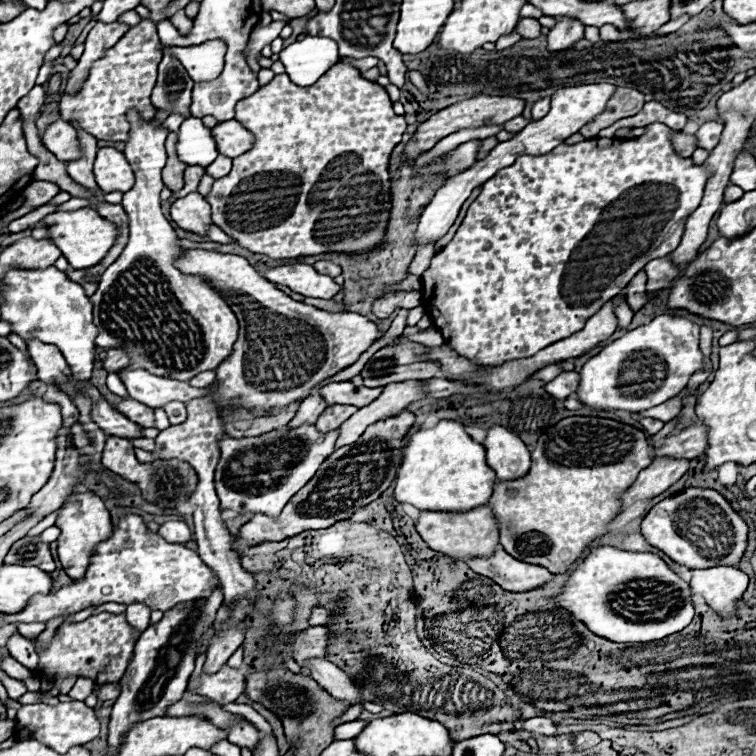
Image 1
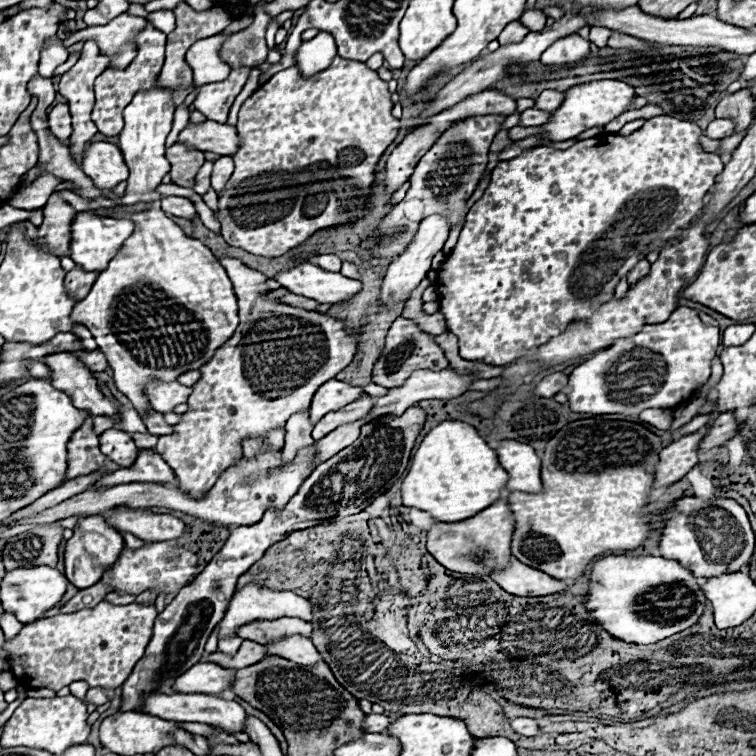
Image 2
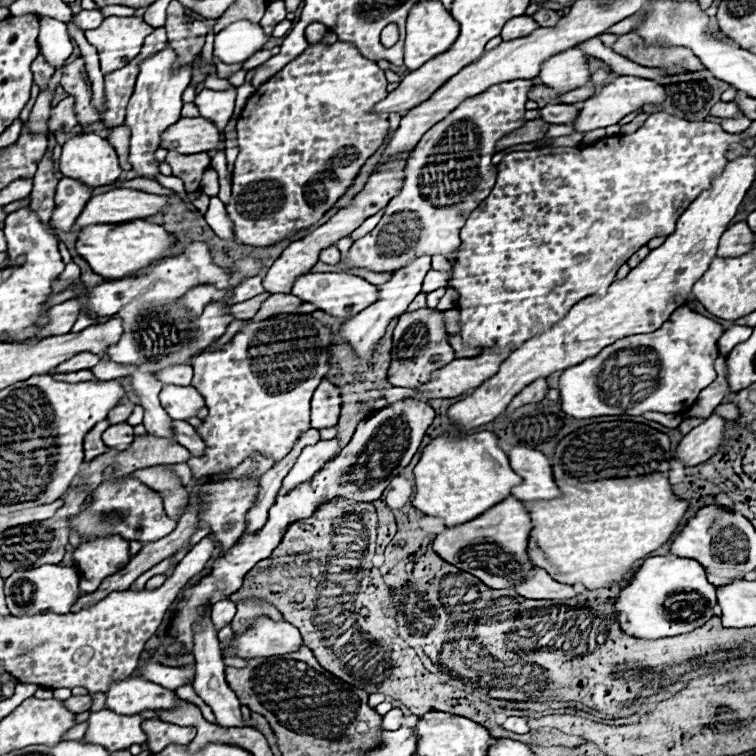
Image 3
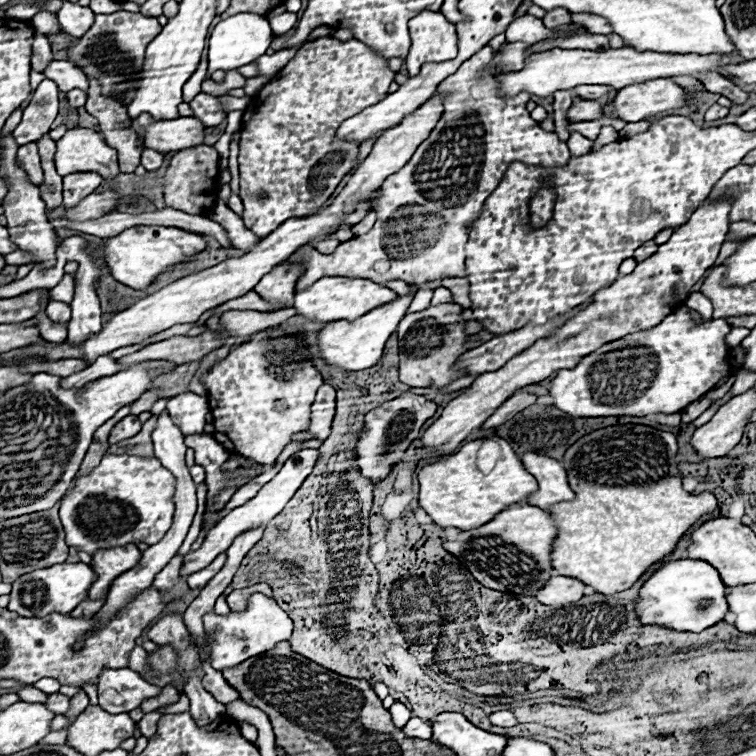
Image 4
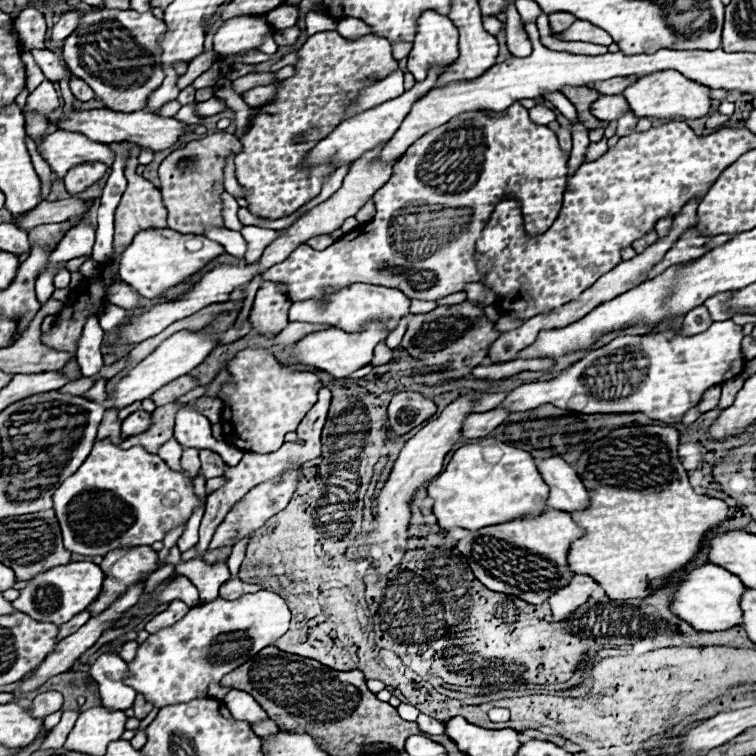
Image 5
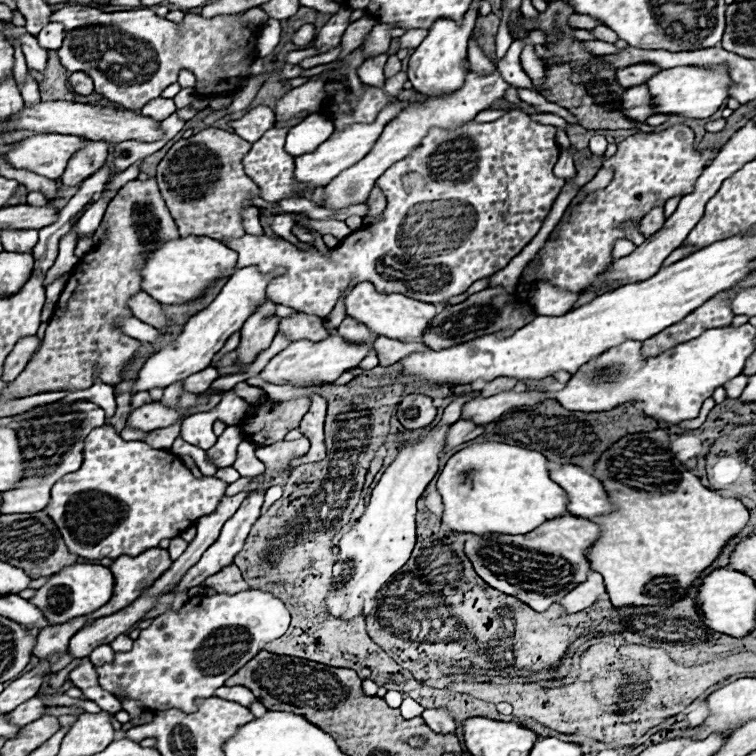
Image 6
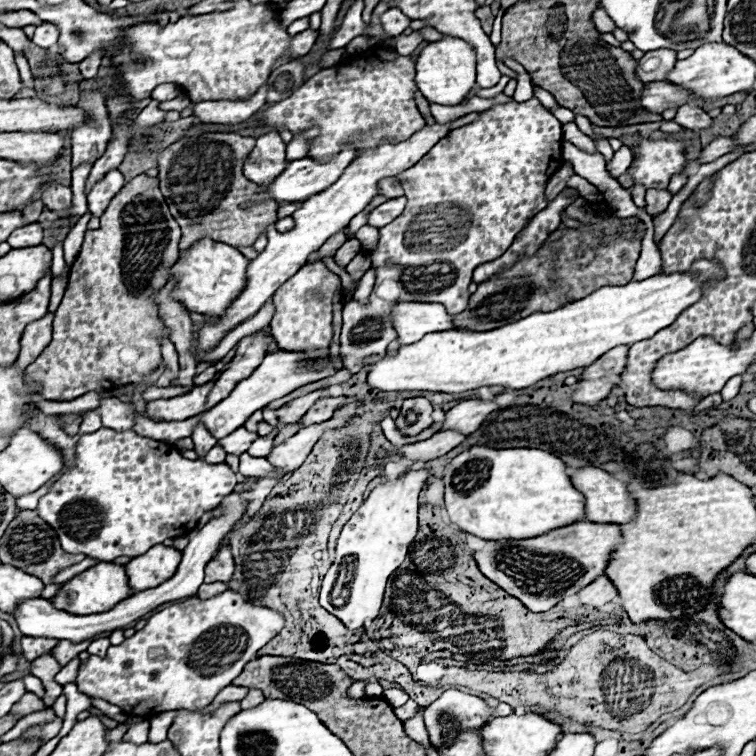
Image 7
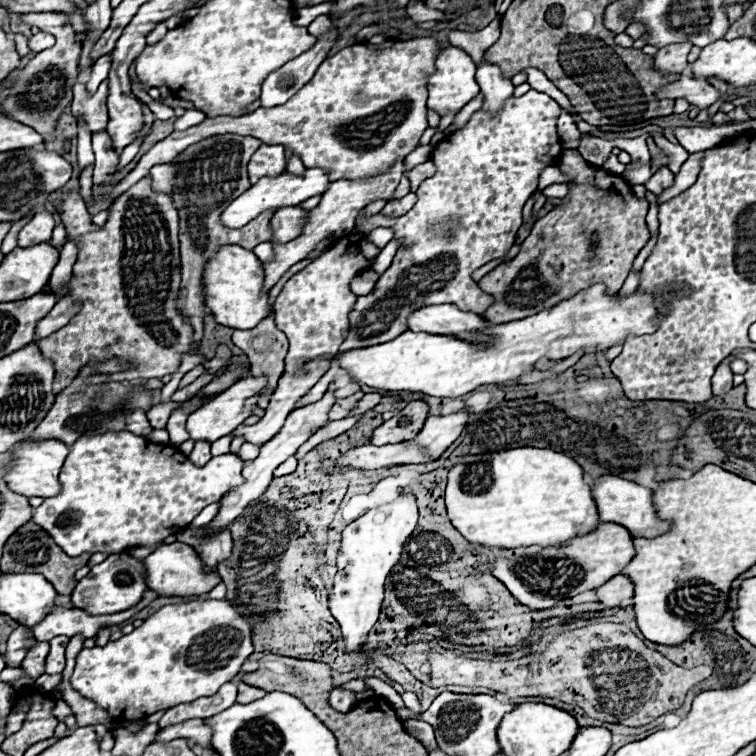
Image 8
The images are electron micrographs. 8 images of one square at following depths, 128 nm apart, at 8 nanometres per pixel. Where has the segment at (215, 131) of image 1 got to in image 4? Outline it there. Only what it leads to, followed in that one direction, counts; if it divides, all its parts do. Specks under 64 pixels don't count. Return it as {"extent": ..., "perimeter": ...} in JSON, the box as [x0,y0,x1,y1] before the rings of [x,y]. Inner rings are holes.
{"extent":[128,114,204,152],"perimeter":[[[140,114],[128,120],[128,128],[140,134],[146,148],[158,152],[172,152],[198,146],[204,140],[204,124],[192,116],[180,116],[172,120],[152,120],[148,114]]]}

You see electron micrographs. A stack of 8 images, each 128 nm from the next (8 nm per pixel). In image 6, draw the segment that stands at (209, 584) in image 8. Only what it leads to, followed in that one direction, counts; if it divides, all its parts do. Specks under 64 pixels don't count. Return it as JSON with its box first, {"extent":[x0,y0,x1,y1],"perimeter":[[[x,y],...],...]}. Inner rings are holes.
{"extent":[92,548,172,618],"perimeter":[[[150,548],[140,556],[116,558],[110,566],[116,580],[114,596],[98,612],[92,612],[92,618],[110,616],[120,608],[126,608],[128,604],[132,604],[132,600],[136,600],[136,596],[142,596],[142,592],[150,588],[158,580],[158,576],[162,576],[170,566],[172,558],[164,548]]]}

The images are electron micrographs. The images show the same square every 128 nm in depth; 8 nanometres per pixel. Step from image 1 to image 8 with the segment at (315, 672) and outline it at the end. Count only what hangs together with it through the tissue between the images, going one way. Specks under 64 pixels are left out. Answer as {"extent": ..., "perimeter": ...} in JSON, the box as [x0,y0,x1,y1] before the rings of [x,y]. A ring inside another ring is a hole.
{"extent":[70,600,252,724],"perimeter":[[[204,600],[204,602],[182,602],[162,606],[154,616],[146,618],[140,628],[134,628],[130,634],[124,634],[120,640],[108,642],[106,646],[82,648],[76,656],[76,666],[70,676],[70,686],[84,698],[98,704],[106,710],[112,724],[142,720],[158,710],[172,708],[176,704],[192,702],[202,696],[218,692],[218,688],[230,682],[238,672],[244,660],[252,654],[252,624],[248,618],[240,616],[228,600]],[[238,656],[238,670],[220,670]]]}

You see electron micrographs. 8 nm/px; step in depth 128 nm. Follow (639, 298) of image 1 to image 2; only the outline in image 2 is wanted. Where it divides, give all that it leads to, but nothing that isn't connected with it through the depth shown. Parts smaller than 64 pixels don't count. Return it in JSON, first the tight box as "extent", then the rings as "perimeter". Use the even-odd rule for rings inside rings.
{"extent":[628,258,650,284],"perimeter":[[[642,258],[642,260],[632,268],[632,272],[628,274],[628,282],[630,282],[630,284],[634,284],[636,280],[644,278],[644,276],[648,274],[648,270],[650,270],[650,262],[648,262],[646,258]]]}

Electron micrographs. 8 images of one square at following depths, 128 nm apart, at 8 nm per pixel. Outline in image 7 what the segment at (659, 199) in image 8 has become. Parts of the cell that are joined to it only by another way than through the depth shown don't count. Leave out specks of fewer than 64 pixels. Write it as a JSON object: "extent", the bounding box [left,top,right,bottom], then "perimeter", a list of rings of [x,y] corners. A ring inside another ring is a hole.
{"extent":[696,136,738,164],"perimeter":[[[720,136],[720,138],[714,138],[708,146],[702,148],[700,156],[696,158],[696,164],[708,164],[728,152],[732,152],[732,148],[736,148],[738,142],[732,138],[732,136]]]}

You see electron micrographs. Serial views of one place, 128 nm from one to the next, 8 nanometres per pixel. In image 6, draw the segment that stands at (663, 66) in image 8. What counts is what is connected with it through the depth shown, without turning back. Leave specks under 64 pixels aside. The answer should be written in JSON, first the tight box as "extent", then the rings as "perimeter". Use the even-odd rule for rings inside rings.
{"extent":[616,62,660,88],"perimeter":[[[646,62],[646,64],[632,64],[632,66],[628,66],[628,68],[622,68],[622,70],[618,70],[616,76],[618,76],[620,86],[632,88],[632,86],[638,86],[638,84],[648,82],[658,70],[660,70],[660,68],[658,68],[656,64]]]}

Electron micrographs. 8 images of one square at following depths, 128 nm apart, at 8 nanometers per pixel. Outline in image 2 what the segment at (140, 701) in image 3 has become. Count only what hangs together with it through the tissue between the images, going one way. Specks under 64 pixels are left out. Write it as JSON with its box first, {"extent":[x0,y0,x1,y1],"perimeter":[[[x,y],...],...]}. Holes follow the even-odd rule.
{"extent":[140,692,246,732],"perimeter":[[[150,692],[144,696],[144,702],[140,706],[142,712],[152,712],[152,716],[164,716],[168,720],[176,722],[200,722],[200,724],[210,724],[210,726],[222,726],[232,732],[244,732],[244,720],[246,712],[238,702],[234,700],[224,700],[218,696],[210,694],[158,694]]]}

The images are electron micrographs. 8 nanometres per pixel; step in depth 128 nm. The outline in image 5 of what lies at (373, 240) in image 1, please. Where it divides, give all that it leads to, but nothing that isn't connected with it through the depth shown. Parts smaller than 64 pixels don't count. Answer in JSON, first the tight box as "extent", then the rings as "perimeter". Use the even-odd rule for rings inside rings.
{"extent":[236,30,398,220],"perimeter":[[[336,30],[316,32],[298,50],[298,56],[300,56],[300,60],[294,66],[296,74],[292,78],[284,80],[282,88],[276,92],[272,102],[260,106],[260,112],[254,118],[248,134],[242,138],[244,150],[242,150],[240,156],[236,156],[236,178],[246,188],[246,202],[248,202],[250,212],[254,212],[254,214],[258,214],[262,218],[270,218],[270,220],[290,216],[300,206],[304,206],[306,202],[310,202],[312,198],[316,198],[320,194],[320,178],[324,180],[336,168],[316,166],[316,168],[310,168],[310,170],[300,170],[300,168],[296,170],[296,166],[302,162],[306,152],[318,140],[328,136],[332,132],[332,128],[336,128],[336,124],[342,122],[344,108],[348,106],[350,100],[354,100],[358,96],[360,88],[382,80],[384,76],[388,76],[392,70],[398,68],[398,62],[392,58],[390,42],[380,38],[380,36],[372,36],[372,34],[366,34],[366,36],[362,36],[358,40],[346,40]],[[296,134],[304,134],[306,140],[296,144],[292,140]]]}

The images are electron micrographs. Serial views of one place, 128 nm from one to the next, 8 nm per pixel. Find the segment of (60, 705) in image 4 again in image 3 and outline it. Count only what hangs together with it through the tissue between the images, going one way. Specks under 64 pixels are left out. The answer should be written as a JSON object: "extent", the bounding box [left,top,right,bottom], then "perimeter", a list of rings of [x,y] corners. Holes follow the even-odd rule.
{"extent":[64,694,92,714],"perimeter":[[[86,694],[86,696],[70,696],[68,700],[64,700],[64,706],[74,712],[74,714],[80,714],[80,712],[86,712],[90,710],[92,706],[92,698]]]}

